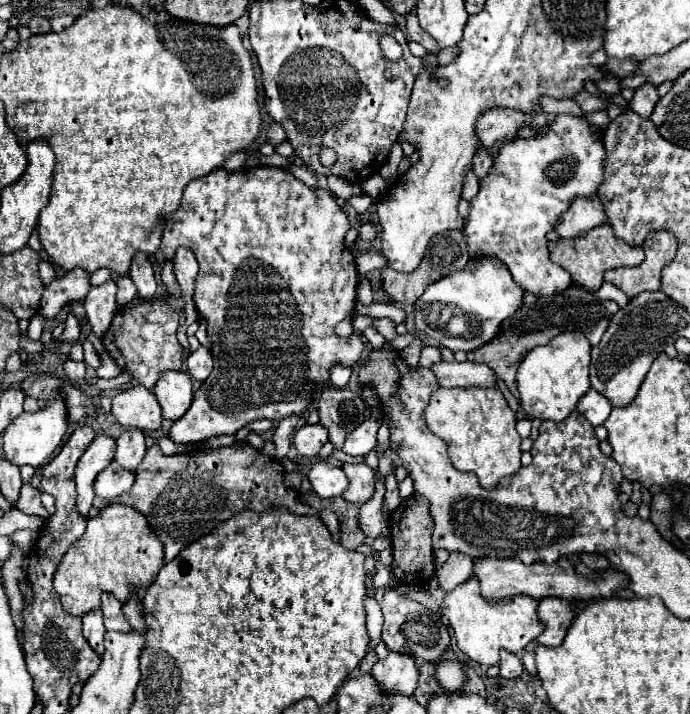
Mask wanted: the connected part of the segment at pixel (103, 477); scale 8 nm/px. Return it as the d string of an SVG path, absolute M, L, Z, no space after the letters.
M111 461L109 467L105 467L101 475L97 475L95 479L95 495L101 499L113 499L129 491L133 481L135 481L135 471L127 471L119 463Z

